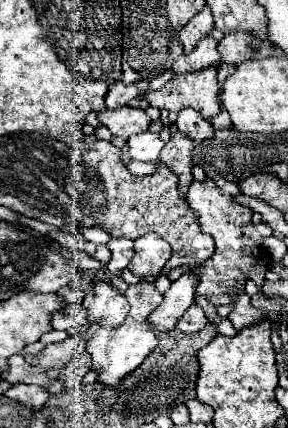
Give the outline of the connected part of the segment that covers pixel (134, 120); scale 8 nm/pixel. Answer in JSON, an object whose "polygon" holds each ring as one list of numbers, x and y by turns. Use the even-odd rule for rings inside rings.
{"polygon":[[119,107,119,109,105,109,99,113,99,121,113,133,113,137,129,139,131,135,143,133,149,129,153,119,143,109,133,107]]}

